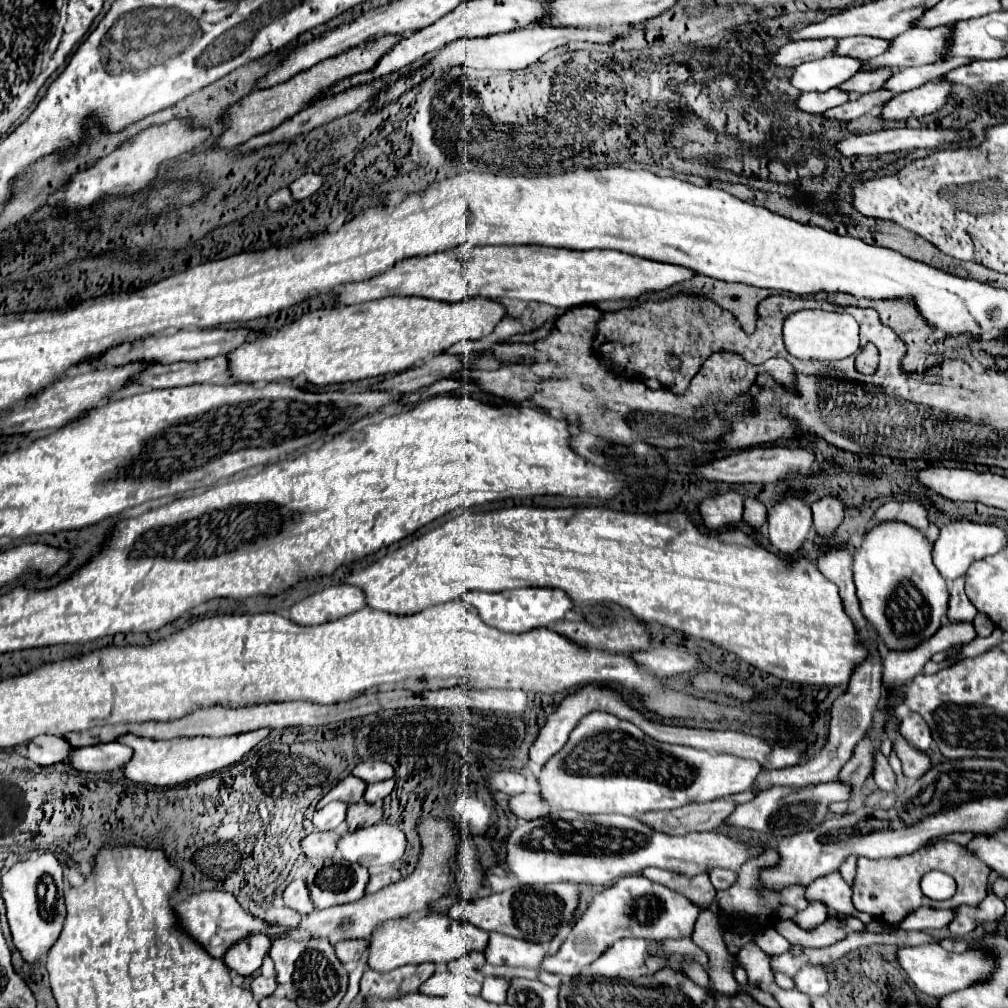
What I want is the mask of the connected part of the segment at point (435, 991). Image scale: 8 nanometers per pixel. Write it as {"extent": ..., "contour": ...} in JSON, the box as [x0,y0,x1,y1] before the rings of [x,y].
{"extent":[420,969,452,996],"contour":[[[446,969],[436,971],[434,977],[430,977],[430,979],[420,987],[420,991],[428,996],[448,995],[448,979],[450,979],[450,975],[452,975],[452,973],[446,971]]]}

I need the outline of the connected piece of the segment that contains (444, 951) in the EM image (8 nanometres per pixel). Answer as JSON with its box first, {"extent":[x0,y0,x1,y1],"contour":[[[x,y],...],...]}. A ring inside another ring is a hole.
{"extent":[368,913,488,971],"contour":[[[432,913],[432,915],[422,915],[418,919],[414,917],[400,917],[400,919],[390,919],[388,923],[380,923],[380,927],[376,929],[376,933],[372,933],[370,937],[370,943],[368,943],[368,965],[370,969],[374,971],[392,971],[400,965],[408,965],[408,963],[426,963],[426,961],[432,961],[436,965],[446,965],[448,961],[452,959],[458,959],[462,955],[466,955],[468,951],[476,949],[476,951],[484,951],[488,943],[488,933],[470,925],[468,921],[456,921],[448,915],[438,915],[438,913]]]}

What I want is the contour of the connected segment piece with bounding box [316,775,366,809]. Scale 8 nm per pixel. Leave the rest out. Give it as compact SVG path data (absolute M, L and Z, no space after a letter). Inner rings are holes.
M348 775L344 777L336 787L330 789L330 793L326 793L320 803L316 805L316 809L322 809L326 803L330 801L344 801L344 803L356 803L362 799L364 795L364 789L366 789L366 783L356 779L354 775Z

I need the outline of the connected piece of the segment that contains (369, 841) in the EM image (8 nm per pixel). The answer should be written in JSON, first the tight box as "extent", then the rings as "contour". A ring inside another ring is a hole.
{"extent":[338,821,406,867],"contour":[[[380,821],[372,827],[346,831],[338,839],[338,853],[350,863],[360,863],[366,867],[372,865],[392,865],[402,857],[406,849],[404,833],[386,821]]]}

